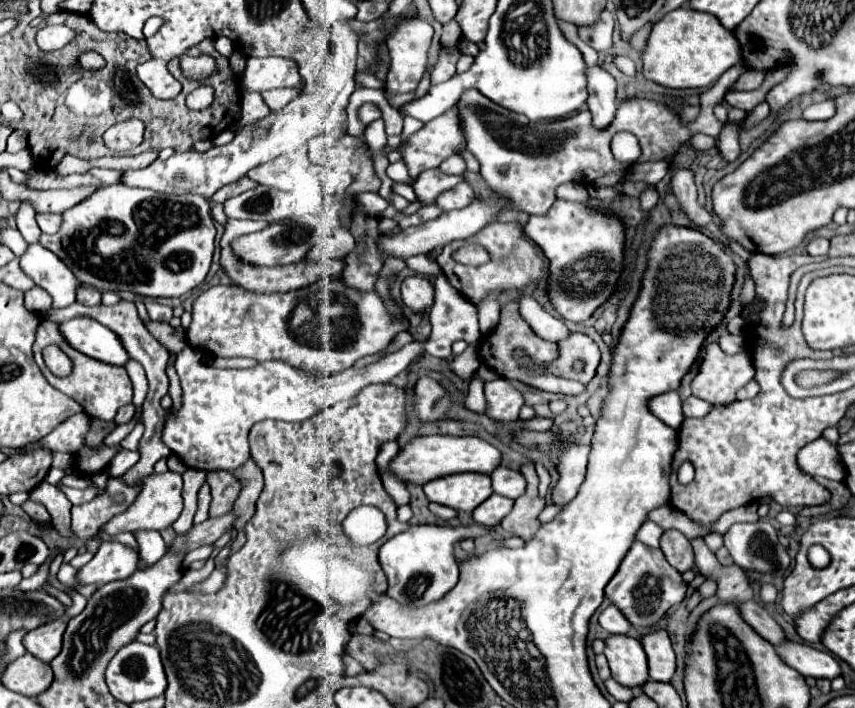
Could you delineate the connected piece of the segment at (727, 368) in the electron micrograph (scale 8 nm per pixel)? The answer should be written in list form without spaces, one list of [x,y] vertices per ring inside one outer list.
[[[707,344],[699,374],[691,382],[693,396],[711,404],[731,404],[737,392],[755,376],[751,352],[727,356],[719,344]]]

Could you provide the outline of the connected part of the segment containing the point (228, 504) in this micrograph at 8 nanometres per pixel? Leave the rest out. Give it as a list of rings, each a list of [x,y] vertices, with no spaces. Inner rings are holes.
[[[217,470],[217,472],[207,474],[207,482],[209,482],[211,492],[213,492],[209,516],[223,516],[223,514],[231,512],[239,492],[243,490],[241,480],[233,472]]]

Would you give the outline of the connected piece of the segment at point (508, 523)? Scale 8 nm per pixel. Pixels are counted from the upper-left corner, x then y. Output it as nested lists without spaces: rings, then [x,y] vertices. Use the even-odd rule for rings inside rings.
[[[525,462],[525,464],[521,464],[519,470],[527,480],[527,490],[521,498],[515,500],[515,506],[509,512],[509,516],[505,516],[501,520],[501,528],[505,532],[511,532],[513,536],[529,542],[541,528],[539,514],[543,512],[547,500],[539,496],[539,476],[537,476],[533,464]]]

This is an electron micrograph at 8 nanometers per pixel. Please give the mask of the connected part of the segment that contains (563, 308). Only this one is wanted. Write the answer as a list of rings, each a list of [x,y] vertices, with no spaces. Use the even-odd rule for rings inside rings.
[[[557,200],[553,208],[545,216],[531,216],[525,224],[525,234],[543,250],[549,258],[549,298],[555,310],[571,322],[587,320],[615,290],[617,278],[621,274],[623,264],[623,224],[617,216],[609,216],[597,210],[589,210],[585,204],[573,204],[565,200]]]

